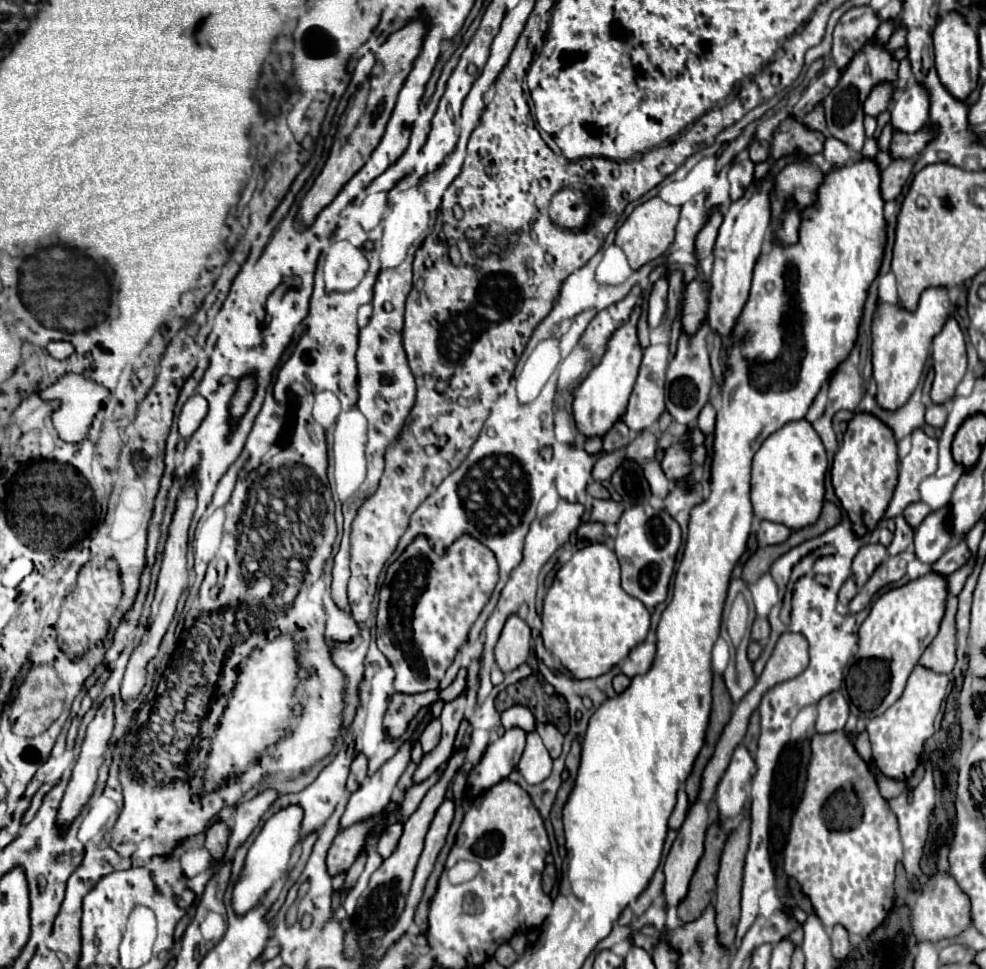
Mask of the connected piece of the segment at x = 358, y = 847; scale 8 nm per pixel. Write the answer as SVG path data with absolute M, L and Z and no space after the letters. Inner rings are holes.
M381 814L371 818L371 822L359 822L359 826L349 826L347 830L341 830L337 834L327 856L327 866L329 866L331 876L349 870L349 866L357 860L357 856L361 854L365 846L367 832L375 826L375 822L379 822L379 818Z

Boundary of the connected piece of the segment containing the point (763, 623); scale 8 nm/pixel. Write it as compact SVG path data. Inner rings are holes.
M757 618L753 622L753 630L751 630L751 640L753 642L759 642L759 644L765 644L769 638L769 622L765 618Z

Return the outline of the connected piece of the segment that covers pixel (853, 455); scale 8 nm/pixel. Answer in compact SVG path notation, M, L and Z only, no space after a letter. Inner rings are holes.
M855 412L855 416L849 420L843 444L835 454L831 478L835 494L841 500L841 506L847 510L857 536L871 532L883 518L887 504L893 496L893 488L897 484L897 476L899 476L899 460L893 430L873 414Z

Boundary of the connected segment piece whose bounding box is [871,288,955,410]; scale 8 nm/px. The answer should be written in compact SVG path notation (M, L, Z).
M947 288L923 290L917 308L905 310L901 304L885 304L877 300L871 336L873 336L873 378L877 382L877 402L887 410L901 408L919 384L923 374L929 346L935 334L941 332L955 306L945 306L949 300Z

